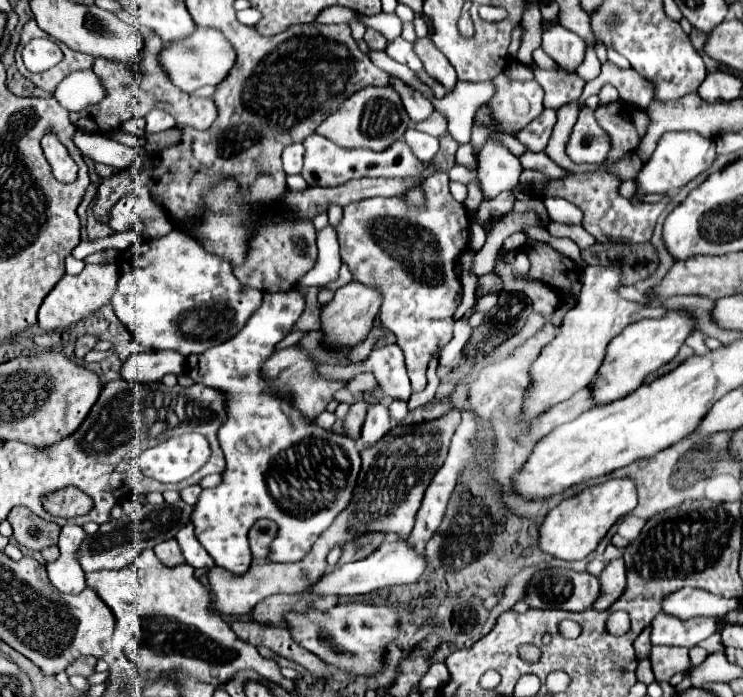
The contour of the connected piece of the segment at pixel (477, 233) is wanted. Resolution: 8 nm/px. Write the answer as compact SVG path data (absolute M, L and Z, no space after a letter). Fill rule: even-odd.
M471 222L471 250L479 252L483 248L483 244L485 244L485 230Z

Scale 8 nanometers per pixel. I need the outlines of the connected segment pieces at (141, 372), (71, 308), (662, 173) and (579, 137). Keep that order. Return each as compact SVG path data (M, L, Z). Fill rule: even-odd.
M143 350L123 366L123 378L131 382L157 382L165 374L181 374L187 358L177 350Z
M87 264L81 274L71 276L65 274L55 288L45 296L41 308L39 308L39 328L45 332L55 332L55 330L67 330L69 326L87 320L91 314L95 314L99 308L111 302L113 292L117 290L117 280L119 280L119 268L117 264Z
M691 132L663 134L653 156L641 166L641 170L635 176L637 184L635 200L641 200L645 194L669 194L683 188L687 182L691 182L695 176L707 170L713 160L715 160L715 142L711 142L709 138L699 138L699 134Z
M583 106L567 140L567 148L565 148L567 156L577 164L583 162L597 164L607 158L609 150L611 150L609 134L597 124L595 110Z

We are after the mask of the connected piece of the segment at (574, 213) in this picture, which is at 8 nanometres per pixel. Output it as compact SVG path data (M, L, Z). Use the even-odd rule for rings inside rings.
M545 198L545 208L547 214L553 222L563 222L563 224L581 224L583 220L583 212L575 210L579 206L575 206L573 202L565 200L565 198Z

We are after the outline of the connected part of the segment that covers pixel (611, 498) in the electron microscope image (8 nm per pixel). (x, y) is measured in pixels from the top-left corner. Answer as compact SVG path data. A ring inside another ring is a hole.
M623 478L623 480L607 480L603 484L585 488L577 496L563 500L557 508L553 508L545 516L539 528L537 544L541 552L567 562L587 558L597 548L607 530L617 522L617 518L629 514L635 508L637 504L635 498L637 498L635 484L629 478Z

